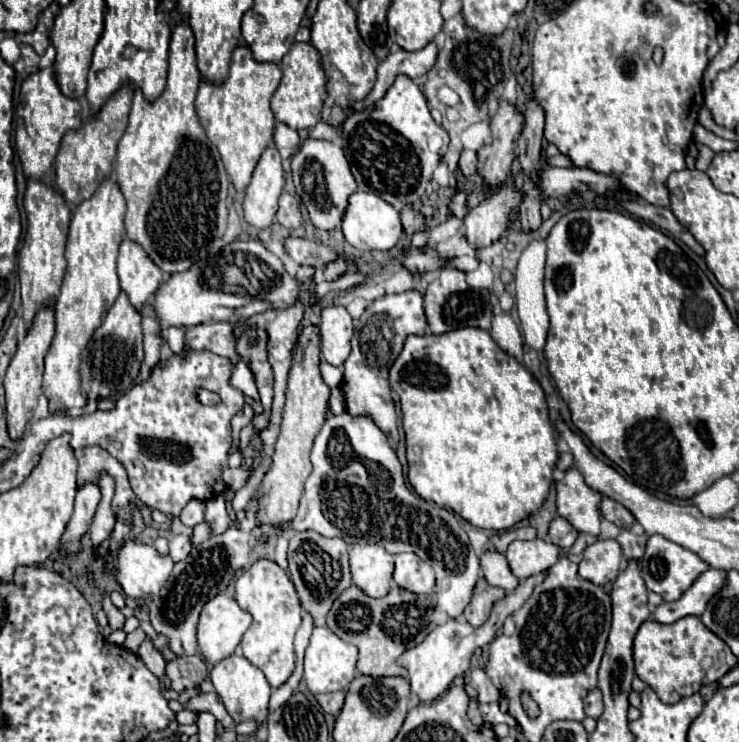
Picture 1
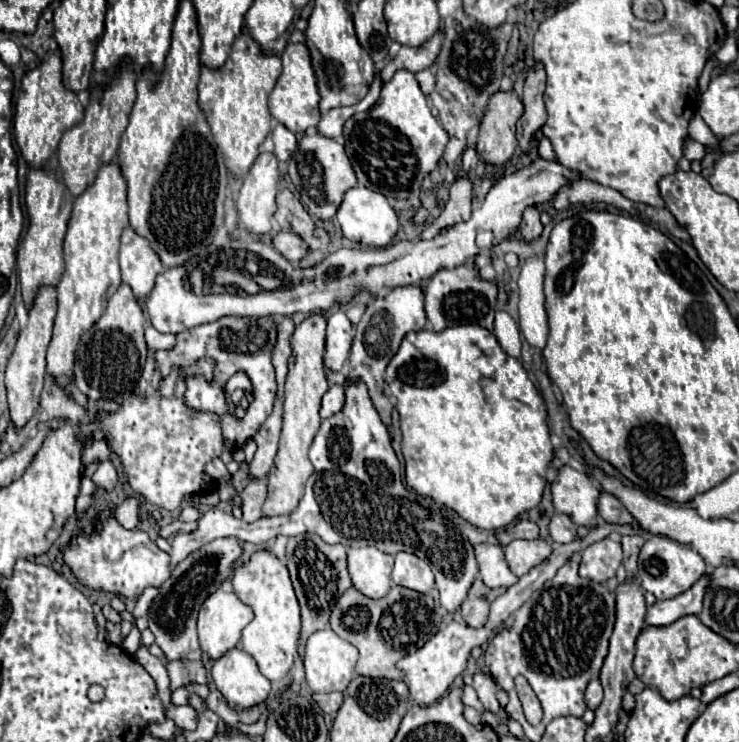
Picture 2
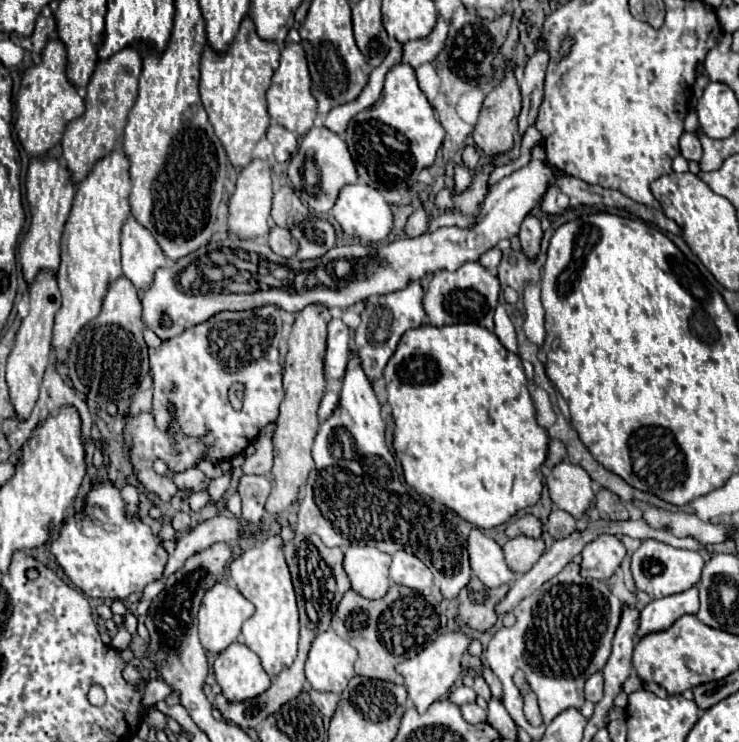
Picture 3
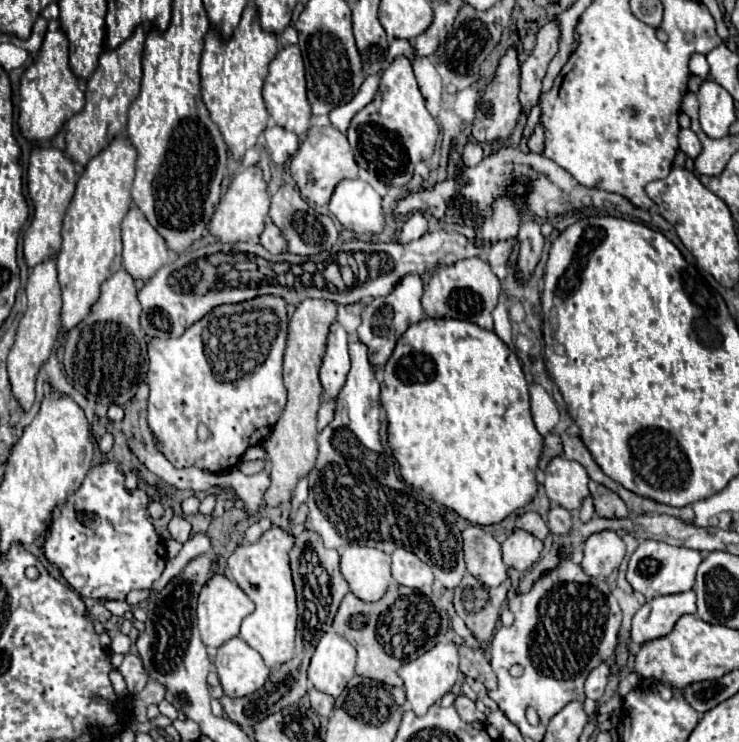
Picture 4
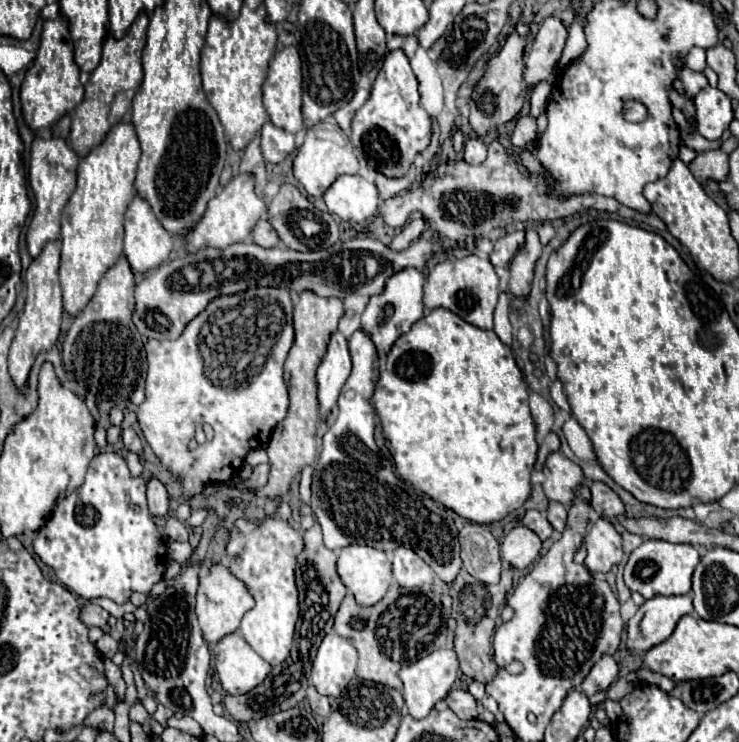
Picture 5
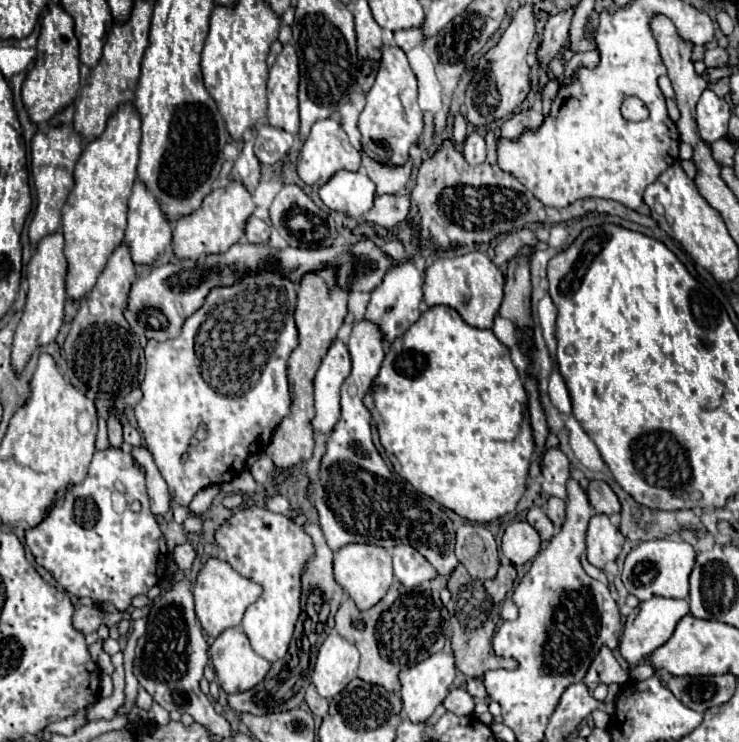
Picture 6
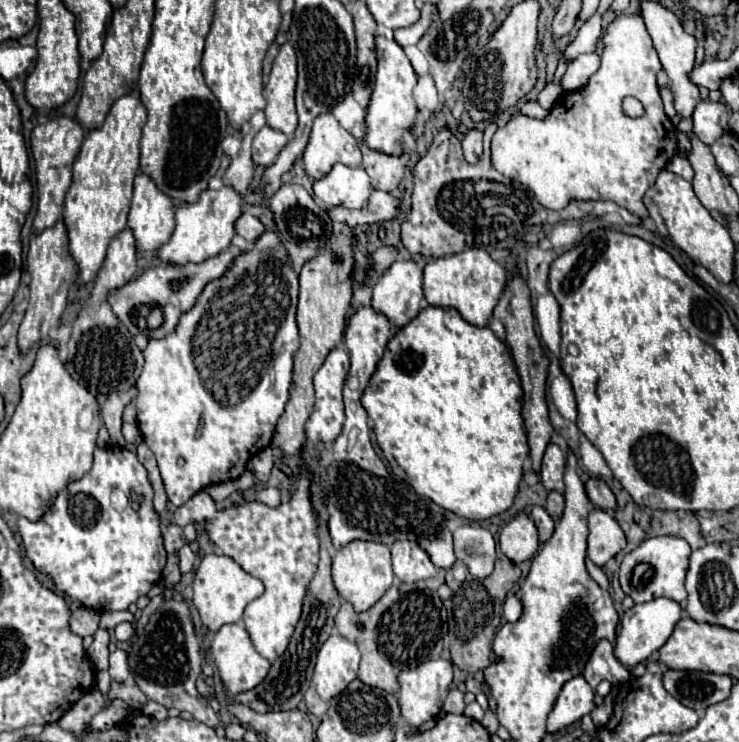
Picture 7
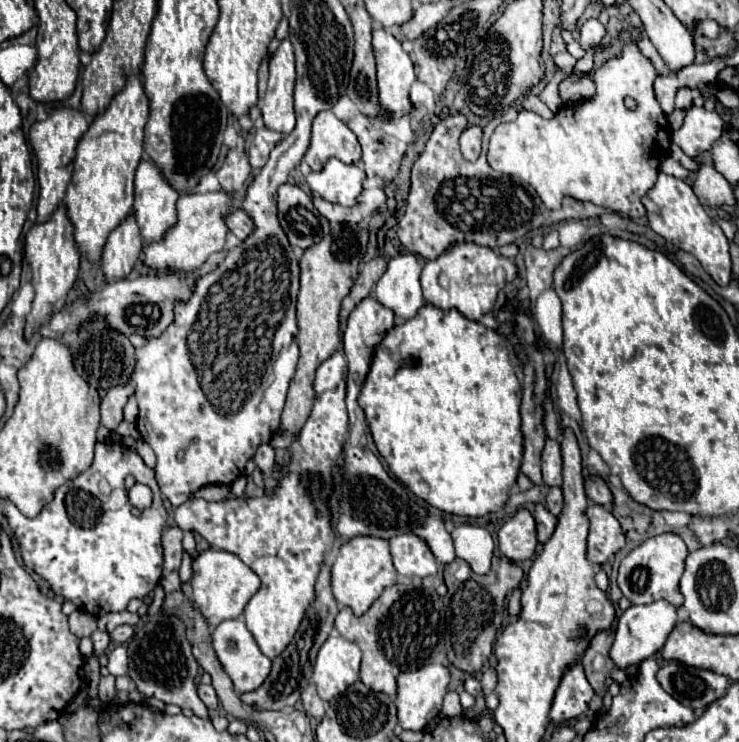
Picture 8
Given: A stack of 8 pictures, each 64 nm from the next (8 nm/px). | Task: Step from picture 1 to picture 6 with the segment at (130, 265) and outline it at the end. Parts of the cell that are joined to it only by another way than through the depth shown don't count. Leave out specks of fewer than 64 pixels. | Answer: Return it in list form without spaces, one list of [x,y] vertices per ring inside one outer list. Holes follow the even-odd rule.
[[[142,180],[134,182],[130,204],[128,204],[128,226],[126,226],[126,244],[130,246],[130,254],[134,264],[152,264],[158,254],[164,252],[166,246],[172,242],[172,228],[174,224],[162,212],[160,200],[148,190]]]

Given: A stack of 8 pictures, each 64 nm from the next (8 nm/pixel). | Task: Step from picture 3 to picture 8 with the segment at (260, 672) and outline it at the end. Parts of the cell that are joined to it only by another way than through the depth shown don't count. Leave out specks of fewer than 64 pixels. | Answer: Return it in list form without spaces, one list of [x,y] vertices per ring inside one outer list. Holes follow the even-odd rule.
[[[234,618],[234,620],[224,620],[224,622],[220,622],[220,624],[216,626],[214,634],[212,634],[212,646],[214,646],[214,652],[216,652],[218,660],[222,662],[224,670],[226,670],[226,674],[232,678],[236,694],[252,692],[252,690],[260,688],[262,682],[268,678],[272,662],[270,662],[270,658],[266,658],[266,656],[260,652],[260,648],[258,648],[258,644],[256,644],[254,636],[250,634],[250,630],[246,628],[246,624],[244,624],[242,618]]]

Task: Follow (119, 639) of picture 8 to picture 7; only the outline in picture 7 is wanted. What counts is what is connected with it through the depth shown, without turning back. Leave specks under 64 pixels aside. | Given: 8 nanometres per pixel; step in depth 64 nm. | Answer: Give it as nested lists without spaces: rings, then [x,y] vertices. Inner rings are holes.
[[[122,622],[116,626],[114,632],[118,641],[128,641],[133,637],[135,630],[130,622]]]

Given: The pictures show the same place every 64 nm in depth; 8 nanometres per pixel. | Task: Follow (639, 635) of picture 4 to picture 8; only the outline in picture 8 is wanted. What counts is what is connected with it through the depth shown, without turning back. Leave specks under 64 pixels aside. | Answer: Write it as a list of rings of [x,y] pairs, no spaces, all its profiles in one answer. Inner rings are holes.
[[[664,600],[652,602],[646,606],[630,606],[622,616],[618,618],[616,632],[614,632],[614,644],[610,648],[610,658],[616,668],[626,670],[632,664],[640,664],[642,660],[654,656],[666,642],[668,634],[676,626],[676,608]]]

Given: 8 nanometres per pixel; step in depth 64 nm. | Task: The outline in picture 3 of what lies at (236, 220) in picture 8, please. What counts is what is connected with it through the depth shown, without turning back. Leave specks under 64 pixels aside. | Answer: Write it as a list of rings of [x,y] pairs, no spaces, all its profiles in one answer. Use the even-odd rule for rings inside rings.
[[[272,226],[270,234],[266,238],[266,244],[272,248],[274,254],[284,256],[284,258],[290,258],[290,256],[296,254],[296,242],[292,242],[292,236],[284,228]]]

